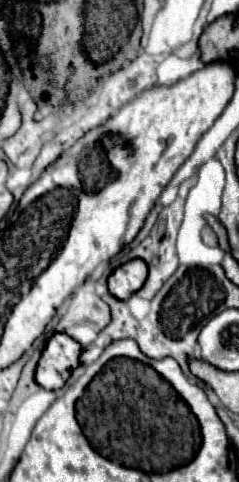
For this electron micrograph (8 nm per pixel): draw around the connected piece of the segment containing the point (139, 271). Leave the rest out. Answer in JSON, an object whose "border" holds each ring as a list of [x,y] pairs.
{"border":[[[131,259],[123,265],[119,265],[111,275],[109,275],[109,291],[117,299],[129,299],[135,291],[143,287],[147,279],[147,265],[143,259]]]}

